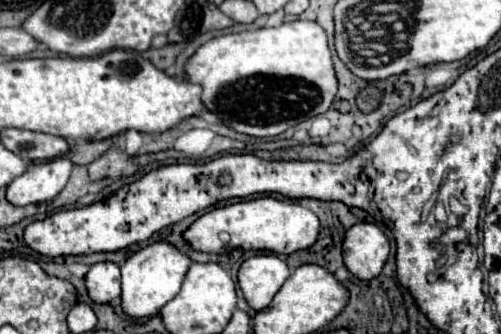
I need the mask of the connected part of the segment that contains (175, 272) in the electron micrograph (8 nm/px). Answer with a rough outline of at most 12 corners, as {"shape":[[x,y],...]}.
{"shape":[[158,241],[122,269],[122,309],[158,315],[178,295],[190,257]]}

